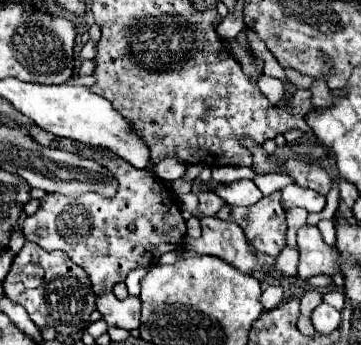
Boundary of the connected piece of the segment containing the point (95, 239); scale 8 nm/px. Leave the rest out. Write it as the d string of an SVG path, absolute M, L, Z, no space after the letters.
M87 151L85 157L97 157L117 179L119 189L113 199L85 193L81 197L65 197L49 193L41 199L41 207L33 217L25 217L23 235L27 241L41 245L45 251L65 251L73 263L85 269L93 289L97 293L97 311L103 315L107 325L121 329L137 329L141 317L141 301L127 297L119 301L113 295L113 285L125 281L127 273L135 267L153 267L159 257L167 251L175 251L185 237L185 219L181 217L173 191L161 179L131 167L127 161L111 155Z

